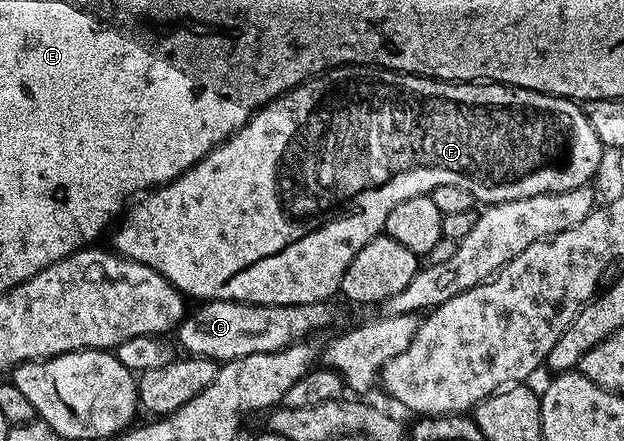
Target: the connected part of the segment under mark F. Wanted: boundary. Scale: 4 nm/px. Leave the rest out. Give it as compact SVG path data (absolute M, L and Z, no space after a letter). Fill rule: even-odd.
M345 64L333 67L323 75L317 75L271 99L265 107L253 113L246 125L238 129L225 143L220 143L206 157L202 157L188 171L174 181L165 183L141 194L136 203L123 212L122 218L111 232L115 254L133 259L157 271L189 300L238 301L254 305L306 305L331 300L340 290L342 273L358 257L358 249L366 245L375 235L381 234L386 225L386 217L396 208L398 201L409 197L431 195L438 185L459 185L474 193L481 204L491 205L529 199L539 195L566 193L570 189L589 186L604 159L606 148L598 141L598 133L590 126L579 102L563 99L561 95L543 95L541 91L531 91L525 87L510 87L506 83L491 81L441 81L422 75L410 75L399 71L387 71L372 65ZM220 213L236 213L234 217L220 217ZM116 246L116 247L115 247ZM240 247L240 251L236 251Z

